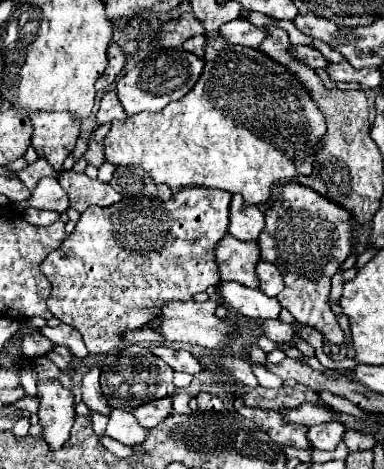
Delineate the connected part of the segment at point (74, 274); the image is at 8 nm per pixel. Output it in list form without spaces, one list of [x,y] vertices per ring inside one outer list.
[[[184,187],[180,191],[176,191],[168,201],[162,199],[146,199],[146,197],[124,197],[122,201],[118,201],[112,207],[90,207],[80,215],[80,221],[76,223],[74,231],[64,239],[64,243],[60,245],[60,249],[52,251],[44,261],[42,261],[42,273],[48,277],[48,281],[52,283],[52,293],[48,299],[48,309],[50,313],[60,319],[62,323],[74,327],[76,331],[80,331],[86,347],[90,353],[110,353],[114,349],[120,347],[122,343],[122,333],[128,329],[140,329],[146,323],[150,323],[162,309],[162,305],[166,301],[190,301],[194,293],[206,291],[208,287],[214,287],[216,283],[220,283],[220,273],[218,273],[218,263],[216,263],[216,245],[218,241],[228,233],[228,211],[230,211],[230,201],[232,195],[228,191],[222,189],[208,189],[208,187]]]

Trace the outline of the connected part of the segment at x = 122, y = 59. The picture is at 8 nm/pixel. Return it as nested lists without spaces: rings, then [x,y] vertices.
[[[110,43],[110,47],[108,47],[108,67],[106,67],[104,75],[96,81],[96,91],[108,89],[116,81],[116,77],[120,75],[124,63],[126,63],[126,55],[124,55],[122,47],[118,43]]]

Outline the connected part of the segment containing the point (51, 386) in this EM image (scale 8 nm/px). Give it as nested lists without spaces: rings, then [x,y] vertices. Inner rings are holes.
[[[44,379],[38,381],[40,393],[40,427],[42,439],[48,443],[52,451],[62,449],[62,445],[70,437],[72,421],[74,421],[74,395],[72,391],[64,389],[58,379]]]

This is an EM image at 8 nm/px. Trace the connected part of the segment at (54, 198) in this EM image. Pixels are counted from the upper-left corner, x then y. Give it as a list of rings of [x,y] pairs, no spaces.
[[[42,177],[36,185],[36,189],[32,191],[28,205],[38,207],[38,209],[50,209],[50,211],[66,213],[68,195],[64,193],[64,189],[60,187],[56,177]]]

